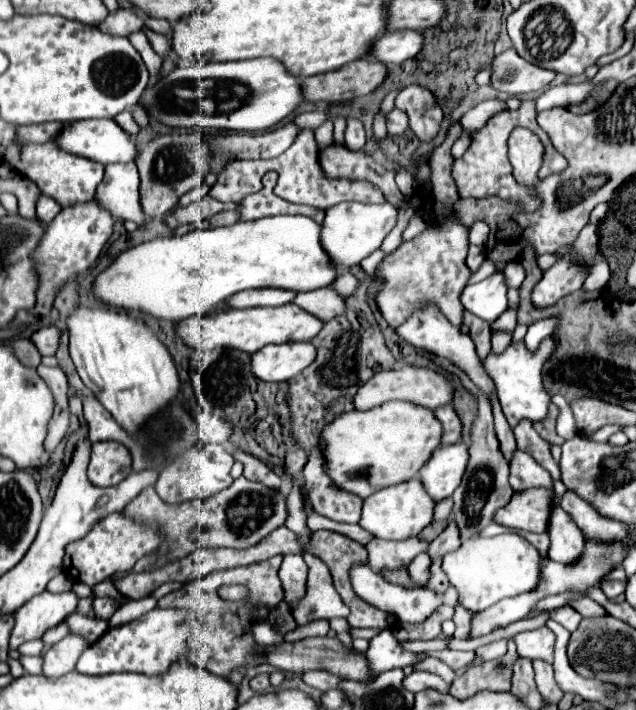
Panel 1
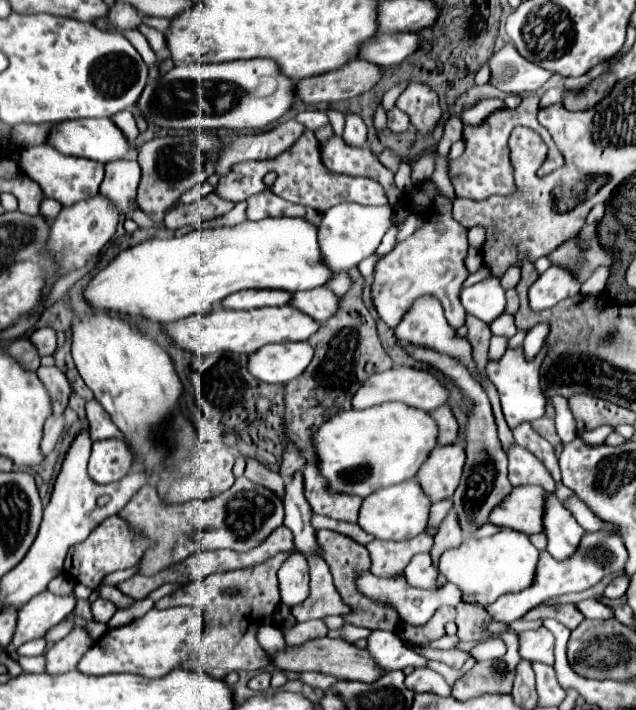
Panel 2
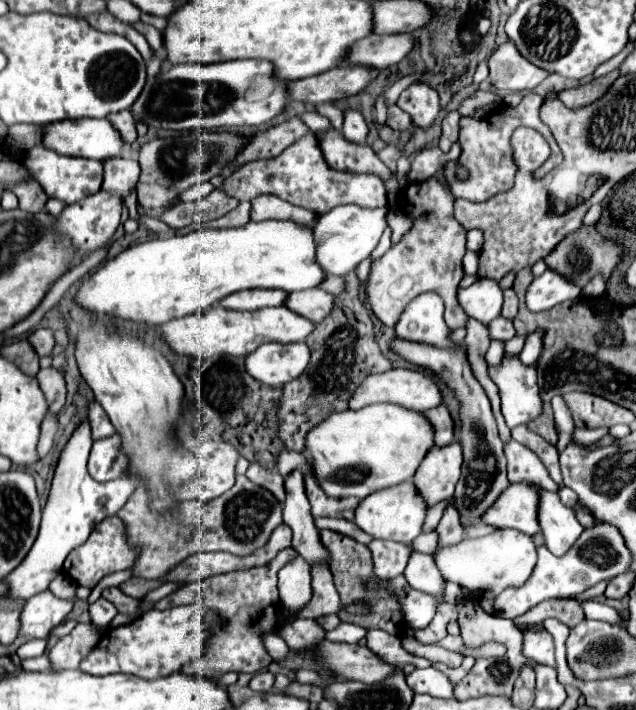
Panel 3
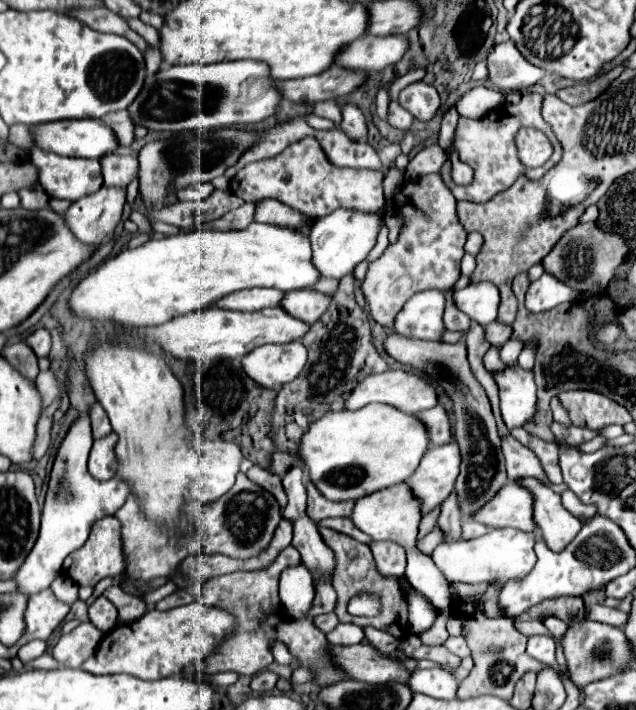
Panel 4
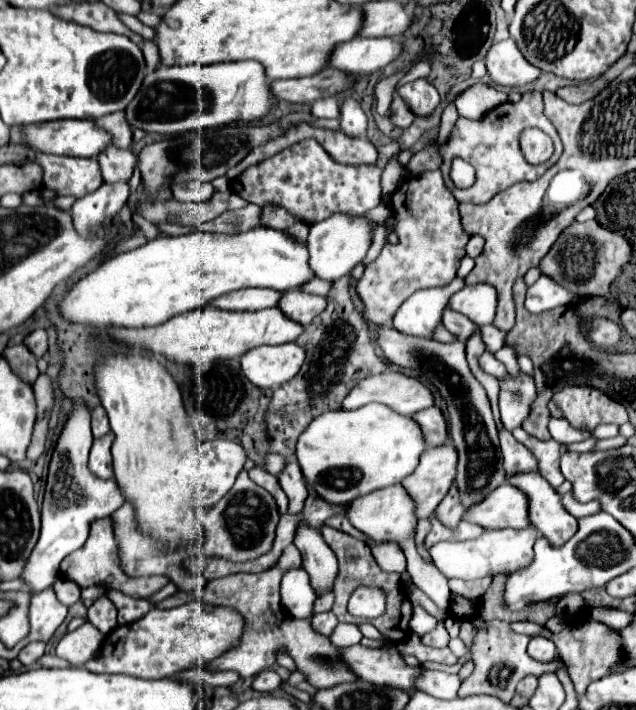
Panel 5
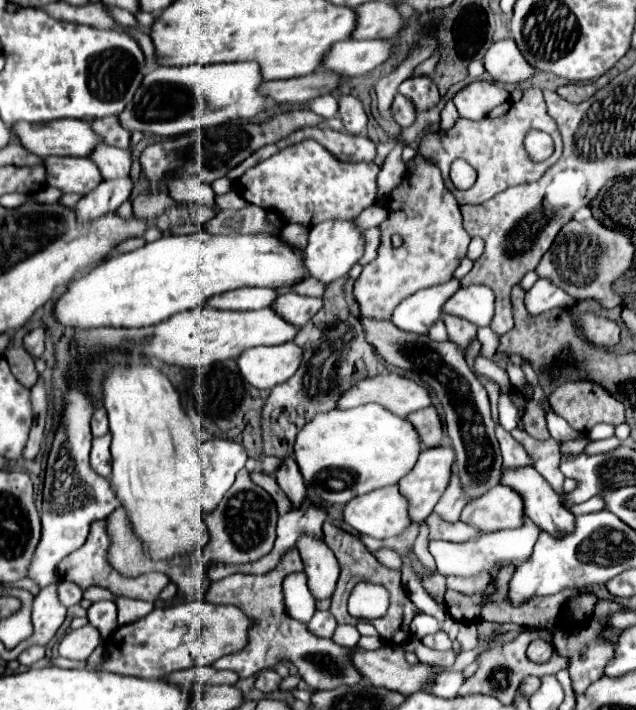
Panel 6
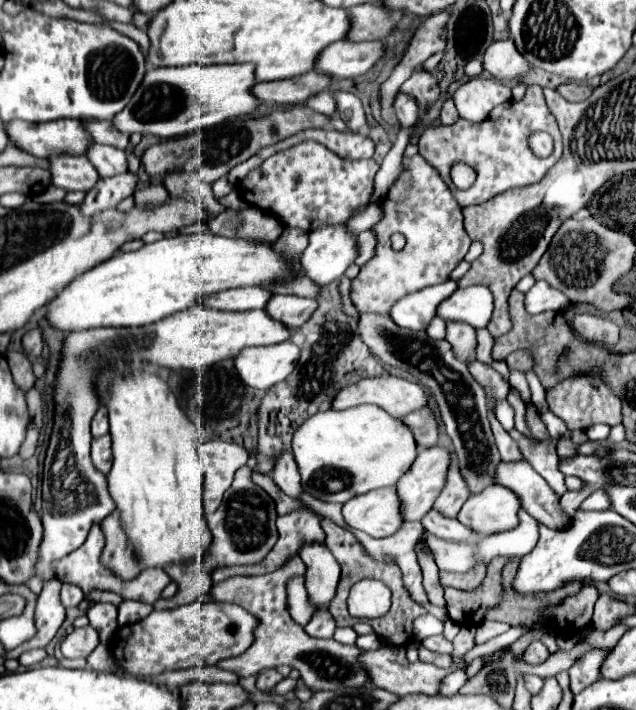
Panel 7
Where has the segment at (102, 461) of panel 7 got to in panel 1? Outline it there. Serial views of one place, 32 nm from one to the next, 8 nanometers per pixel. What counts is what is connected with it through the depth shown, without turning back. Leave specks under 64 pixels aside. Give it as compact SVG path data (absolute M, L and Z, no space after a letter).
M104 440L92 444L88 478L96 486L114 486L122 482L132 470L132 456L122 442Z

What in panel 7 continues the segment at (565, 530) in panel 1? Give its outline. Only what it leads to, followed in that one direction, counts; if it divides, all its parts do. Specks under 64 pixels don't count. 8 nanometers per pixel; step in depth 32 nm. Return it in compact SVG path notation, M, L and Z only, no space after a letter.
M518 460L516 464L500 462L494 472L494 484L512 490L538 522L556 530L568 528L570 516L562 510L560 496L526 460Z

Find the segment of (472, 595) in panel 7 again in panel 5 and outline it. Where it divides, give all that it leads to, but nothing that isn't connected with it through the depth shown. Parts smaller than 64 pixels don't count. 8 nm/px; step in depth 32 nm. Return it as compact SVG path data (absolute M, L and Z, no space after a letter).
M450 594L450 612L460 620L472 620L478 614L478 600Z

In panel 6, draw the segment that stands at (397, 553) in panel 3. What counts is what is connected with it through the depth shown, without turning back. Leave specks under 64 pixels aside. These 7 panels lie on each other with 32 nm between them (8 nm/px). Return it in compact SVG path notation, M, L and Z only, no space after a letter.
M380 550L376 558L378 558L384 566L388 566L388 568L400 568L400 556L398 556L398 554L394 554L394 552Z

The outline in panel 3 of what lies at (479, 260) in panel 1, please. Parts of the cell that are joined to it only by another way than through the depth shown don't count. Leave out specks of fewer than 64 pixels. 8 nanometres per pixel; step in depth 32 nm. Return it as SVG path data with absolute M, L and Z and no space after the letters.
M467 251L462 260L462 268L464 268L464 274L474 274L478 268L478 254Z

